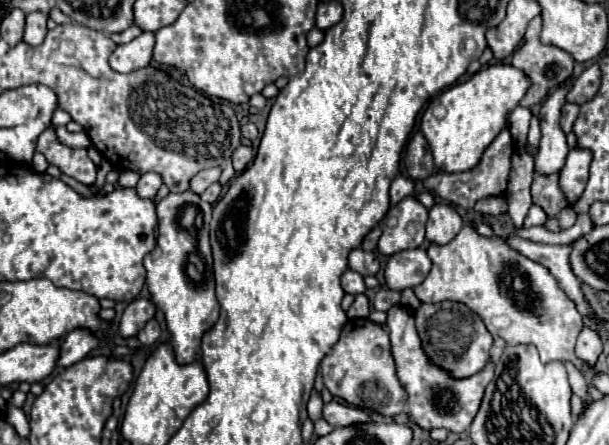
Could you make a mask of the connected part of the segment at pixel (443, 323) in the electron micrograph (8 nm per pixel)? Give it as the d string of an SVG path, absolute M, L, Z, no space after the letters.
M442 301L434 305L420 305L416 309L416 327L424 351L430 355L430 359L434 359L434 363L446 367L446 371L450 371L452 375L474 375L490 359L492 335L488 333L484 321L464 303Z

